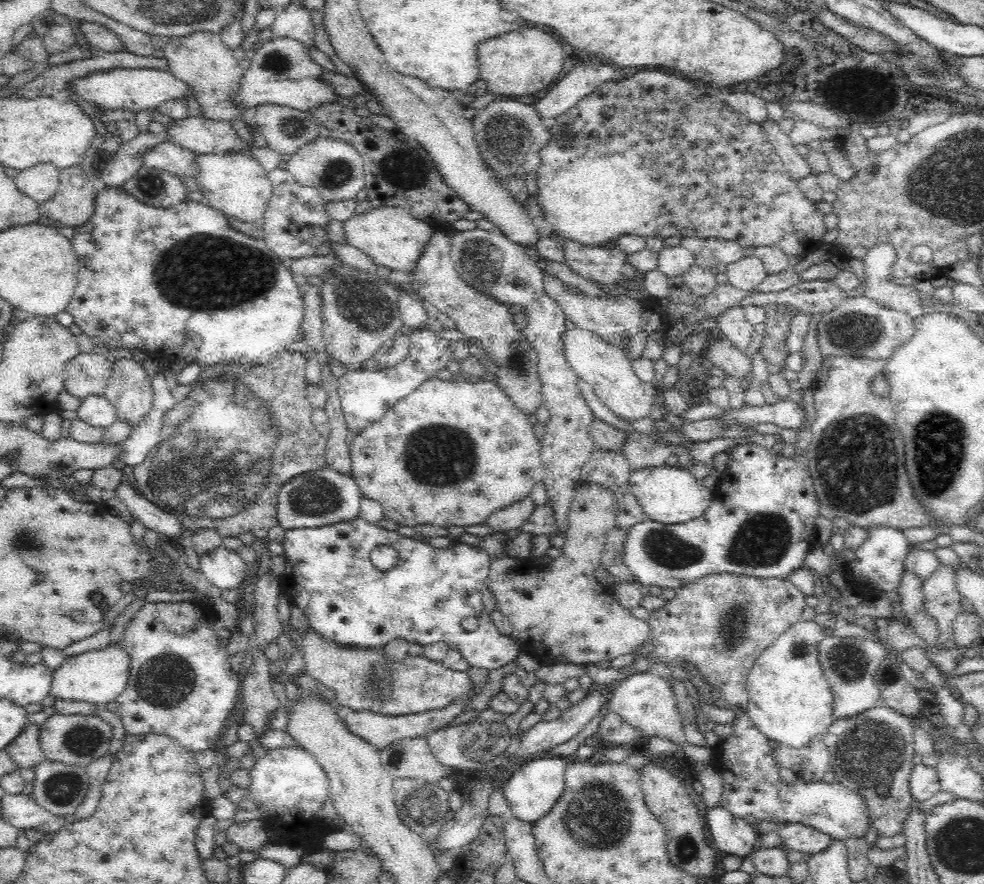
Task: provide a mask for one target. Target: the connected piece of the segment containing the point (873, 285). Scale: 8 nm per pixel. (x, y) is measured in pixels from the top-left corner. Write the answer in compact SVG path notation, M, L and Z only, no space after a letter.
M888 243L874 245L862 252L865 288L858 292L873 298L882 306L909 314L913 319L926 310L918 291L910 282L896 283L890 276L890 266L896 260L896 253Z

